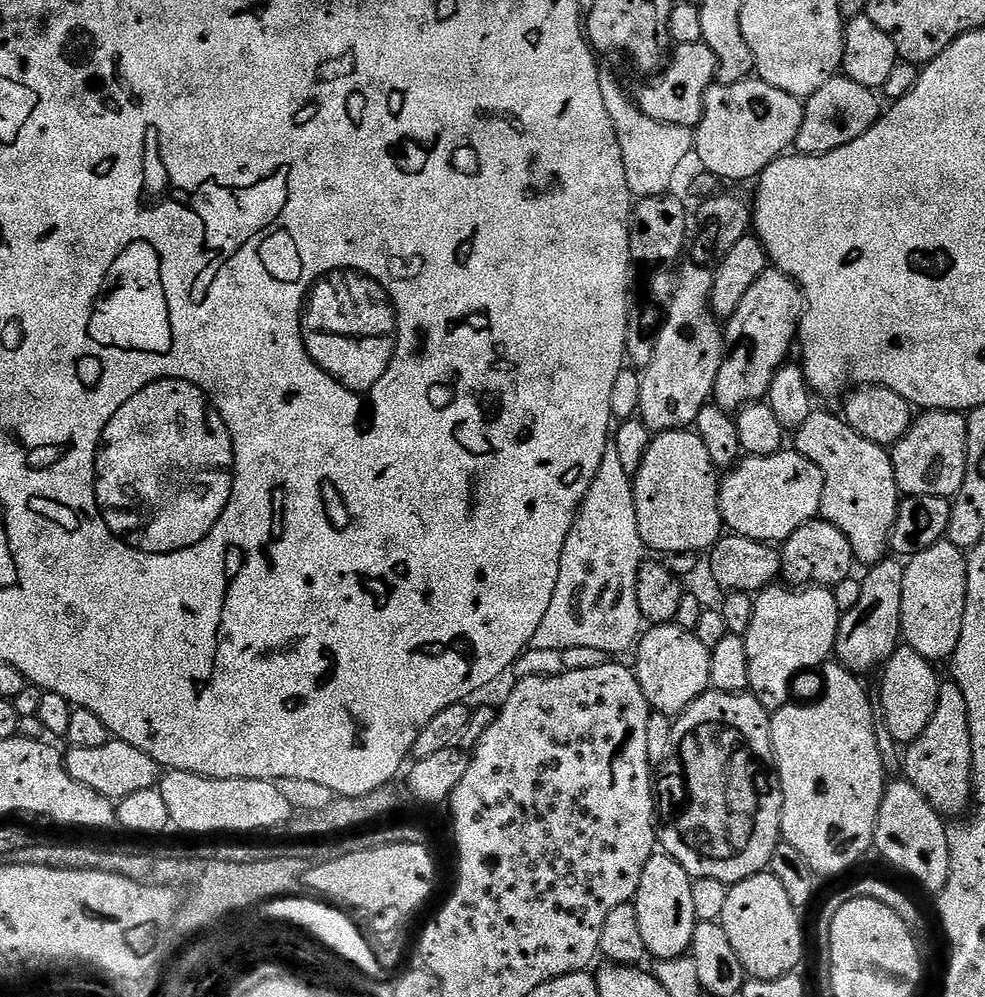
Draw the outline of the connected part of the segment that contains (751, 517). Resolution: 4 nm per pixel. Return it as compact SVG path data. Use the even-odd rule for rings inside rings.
M781 450L773 456L745 455L720 481L720 519L723 527L737 536L754 538L764 544L783 542L794 530L820 516L823 489L822 470L798 451Z

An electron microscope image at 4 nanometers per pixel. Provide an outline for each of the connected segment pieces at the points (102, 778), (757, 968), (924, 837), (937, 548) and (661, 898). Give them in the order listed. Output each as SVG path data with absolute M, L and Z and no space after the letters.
M115 738L109 740L106 746L94 746L90 750L68 748L63 757L66 770L74 782L90 786L90 790L113 802L130 798L130 794L138 794L138 790L156 788L162 775L160 765L154 762L154 758L150 758L150 754L142 754L138 746L130 746Z
M765 870L729 887L726 907L718 922L726 930L726 938L730 938L730 946L734 946L745 973L753 980L773 980L799 969L796 967L804 956L800 916L778 878Z
M896 778L884 790L874 830L874 848L880 851L882 859L889 860L898 871L913 876L926 891L938 894L946 886L946 878L950 874L948 829L945 817L936 812L926 798L922 798L913 784Z
M947 538L939 540L934 546L930 546L930 550L922 550L922 554L911 557L904 564L905 577L902 583L902 610L901 610L901 633L902 640L905 645L914 650L918 650L918 654L922 654L922 658L933 662L951 661L952 655L956 653L958 646L958 638L962 638L962 618L966 614L966 594L968 593L968 562L965 553L958 546L954 546Z
M653 854L642 870L642 882L636 891L638 927L642 929L644 951L657 961L673 960L685 955L692 947L697 918L694 914L694 897L690 895L693 877L689 876L673 856Z

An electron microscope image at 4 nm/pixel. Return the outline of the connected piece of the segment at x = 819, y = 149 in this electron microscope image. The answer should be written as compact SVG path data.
M837 74L832 77L822 90L807 97L803 101L802 130L798 130L795 151L802 156L821 156L830 150L838 150L838 146L846 146L854 142L854 138L862 138L870 126L882 115L881 101L876 101L877 93L866 86L858 86L850 77Z

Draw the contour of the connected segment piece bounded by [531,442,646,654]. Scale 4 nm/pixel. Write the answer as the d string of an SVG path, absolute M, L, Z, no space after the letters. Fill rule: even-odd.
M609 442L606 454L602 454L602 466L598 466L598 474L594 474L594 482L590 482L590 490L585 494L576 512L576 520L572 523L572 529L566 538L566 546L562 546L558 586L554 586L554 598L550 598L550 607L546 609L546 615L538 625L538 631L534 633L531 647L562 653L571 647L585 647L608 651L611 654L635 649L642 635L636 579L641 564L645 563L644 555L646 549L636 517L634 480L623 469L618 449Z

